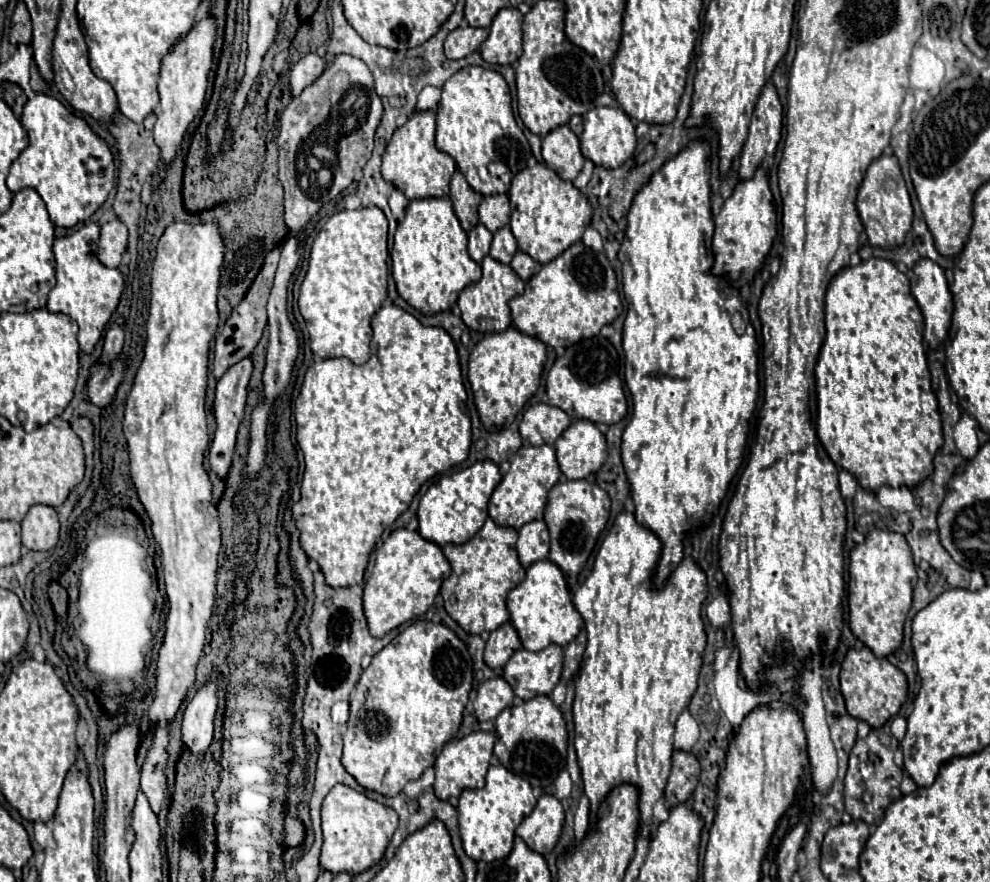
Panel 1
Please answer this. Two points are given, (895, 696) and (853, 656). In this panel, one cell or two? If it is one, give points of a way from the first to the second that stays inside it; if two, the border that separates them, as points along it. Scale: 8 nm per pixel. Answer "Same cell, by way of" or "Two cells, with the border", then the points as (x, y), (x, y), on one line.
Same cell, by way of (891, 692)

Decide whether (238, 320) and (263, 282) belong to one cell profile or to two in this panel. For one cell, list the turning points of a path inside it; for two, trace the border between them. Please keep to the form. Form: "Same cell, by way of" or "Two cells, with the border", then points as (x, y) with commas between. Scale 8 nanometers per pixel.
Same cell, by way of (241, 321)

